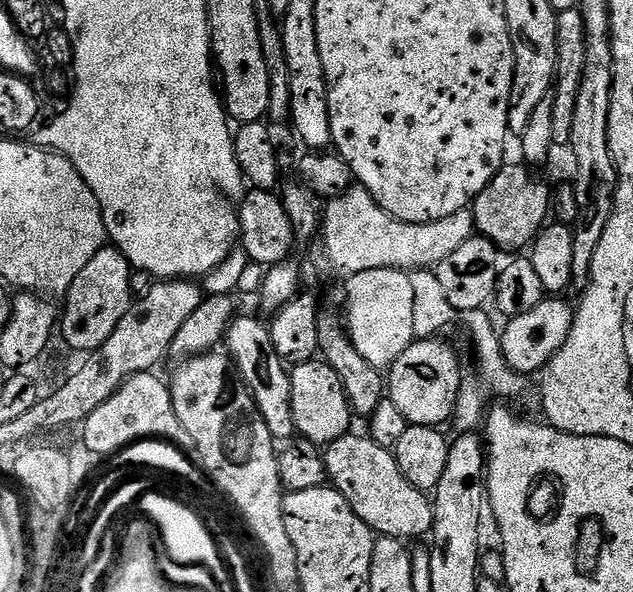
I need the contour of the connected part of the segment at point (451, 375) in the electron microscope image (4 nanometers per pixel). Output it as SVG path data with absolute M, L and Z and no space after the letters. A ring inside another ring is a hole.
M440 337L416 339L398 357L386 375L387 398L398 405L402 417L414 427L439 428L455 413L462 366L456 351Z

